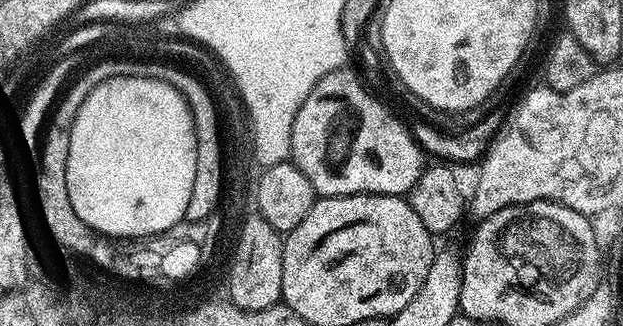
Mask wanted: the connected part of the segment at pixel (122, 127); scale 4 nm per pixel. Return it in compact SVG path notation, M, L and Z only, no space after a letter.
M118 75L113 83L106 82L96 87L90 95L90 100L83 106L82 119L75 125L73 143L65 161L66 191L75 209L86 225L99 235L112 237L114 240L143 239L146 236L159 236L170 232L176 223L182 222L187 213L187 203L194 184L196 163L196 137L193 128L192 114L184 97L173 95L172 85L161 87L161 83L145 83L145 79L121 79Z

